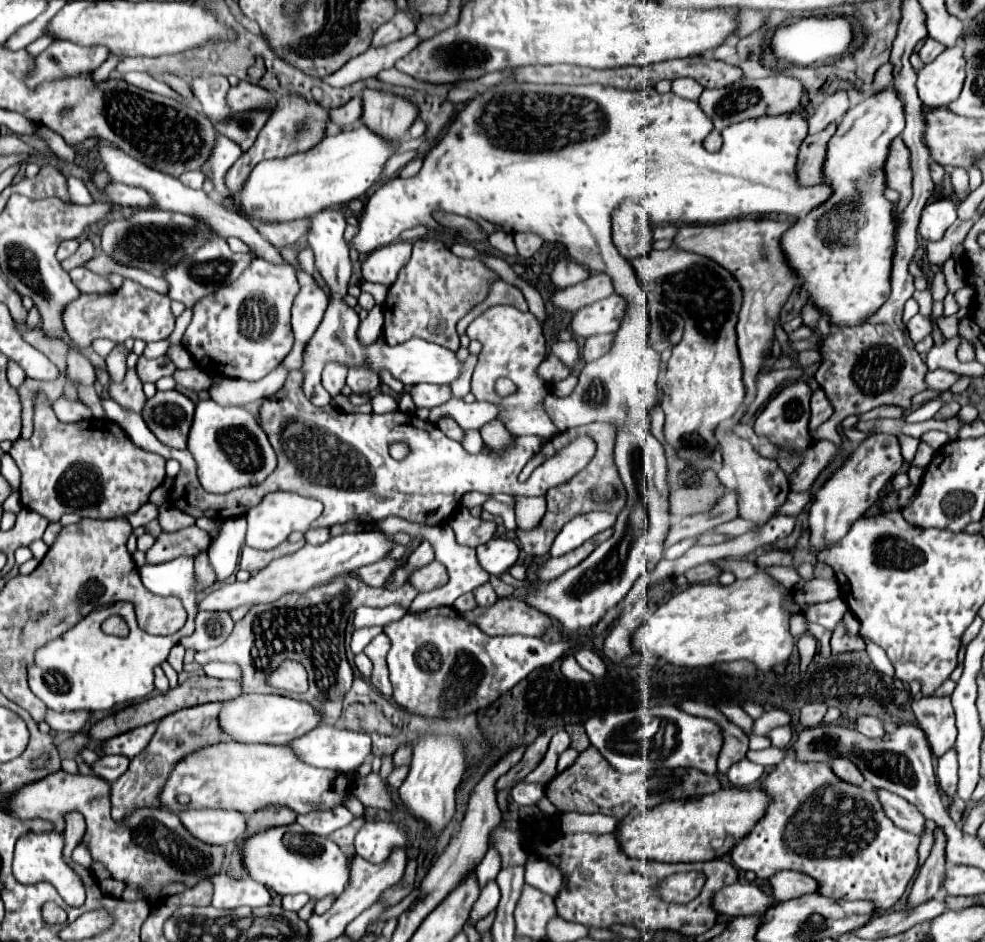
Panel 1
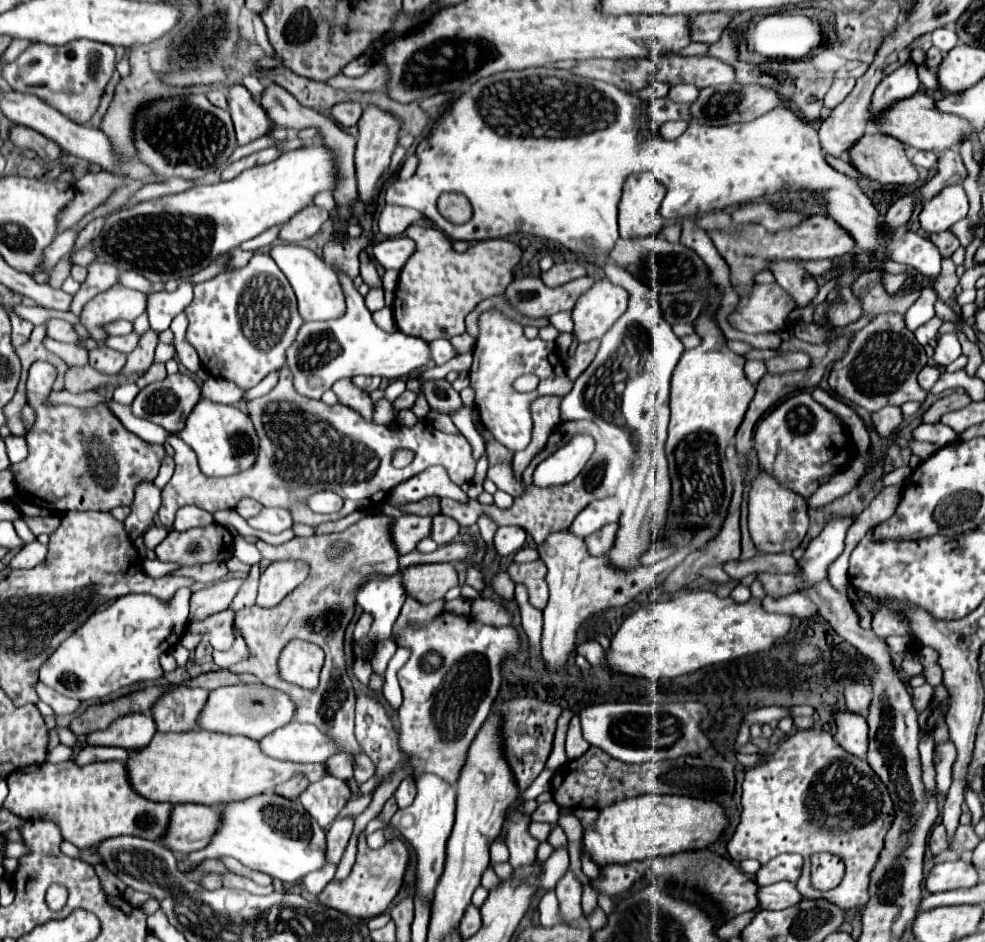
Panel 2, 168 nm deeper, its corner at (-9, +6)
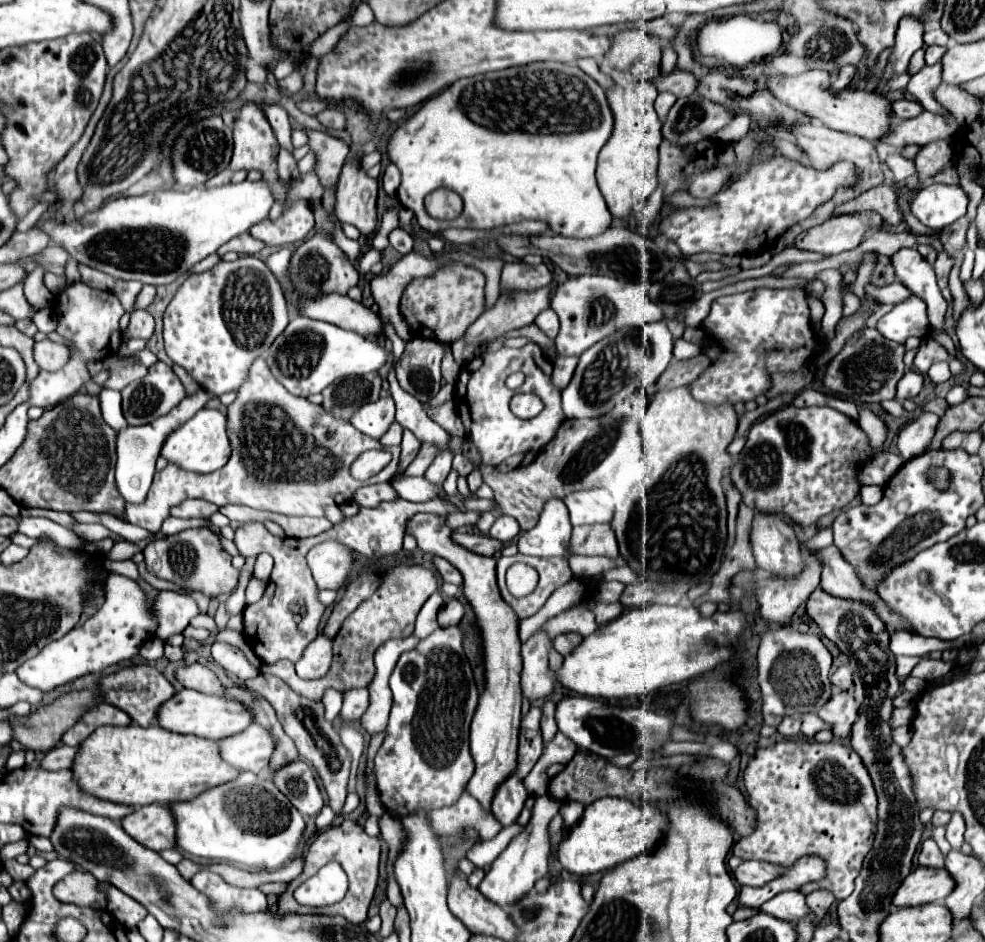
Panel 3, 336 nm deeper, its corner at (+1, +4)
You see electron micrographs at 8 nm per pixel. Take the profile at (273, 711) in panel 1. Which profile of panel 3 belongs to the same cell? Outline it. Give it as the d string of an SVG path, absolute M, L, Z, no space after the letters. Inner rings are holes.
M180 689L170 701L166 701L160 707L158 723L168 731L176 731L176 733L184 733L184 735L190 733L190 735L200 735L204 739L224 739L224 737L242 733L248 725L252 725L254 713L238 699L206 695L206 693L192 691L192 689Z

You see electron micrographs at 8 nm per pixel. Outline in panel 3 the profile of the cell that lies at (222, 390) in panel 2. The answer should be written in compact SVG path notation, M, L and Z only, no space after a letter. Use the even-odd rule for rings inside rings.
M198 389L194 395L184 397L184 401L180 405L176 405L166 417L160 417L156 421L152 421L150 425L142 425L142 427L128 427L124 431L118 433L118 463L116 463L116 485L120 495L124 497L124 501L132 501L136 505L140 505L140 501L144 501L144 497L148 495L148 489L152 485L152 477L154 477L154 465L156 459L160 455L160 447L164 443L164 439L172 433L172 429L176 429L176 425L182 425L184 421L188 421L196 411L200 411L202 407L206 407L206 403L210 399L214 399L214 393L208 393L206 389Z

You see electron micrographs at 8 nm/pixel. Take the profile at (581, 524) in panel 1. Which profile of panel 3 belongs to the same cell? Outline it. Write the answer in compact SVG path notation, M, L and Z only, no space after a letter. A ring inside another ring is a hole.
M588 489L570 493L568 497L564 497L564 503L570 511L572 527L610 523L614 515L614 503L606 489Z

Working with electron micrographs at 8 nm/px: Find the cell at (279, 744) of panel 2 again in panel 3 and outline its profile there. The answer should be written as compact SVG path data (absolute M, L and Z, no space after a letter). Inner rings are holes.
M250 725L246 731L220 739L222 759L240 771L262 773L276 749L276 739L262 725Z

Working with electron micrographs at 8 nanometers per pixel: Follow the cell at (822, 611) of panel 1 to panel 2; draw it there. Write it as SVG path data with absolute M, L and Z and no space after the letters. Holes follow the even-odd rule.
M790 595L786 599L776 599L776 601L770 597L764 597L760 603L768 613L786 613L786 615L796 615L796 617L818 615L818 611L810 603L808 595Z

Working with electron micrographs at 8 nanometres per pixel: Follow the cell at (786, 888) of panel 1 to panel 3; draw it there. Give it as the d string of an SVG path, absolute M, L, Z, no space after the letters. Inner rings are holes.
M742 861L740 867L734 871L734 877L740 885L750 887L762 887L774 877L782 875L786 869L780 869L780 865L768 865L762 861Z

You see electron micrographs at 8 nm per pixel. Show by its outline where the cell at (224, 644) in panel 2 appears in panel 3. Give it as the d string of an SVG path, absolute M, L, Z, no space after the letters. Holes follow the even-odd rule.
M214 641L212 643L212 657L218 665L222 665L226 669L228 675L234 675L238 677L240 681L244 679L250 679L250 677L256 677L256 669L248 663L248 659L244 657L244 653L234 647L234 645L228 645L228 643L220 643L220 641Z

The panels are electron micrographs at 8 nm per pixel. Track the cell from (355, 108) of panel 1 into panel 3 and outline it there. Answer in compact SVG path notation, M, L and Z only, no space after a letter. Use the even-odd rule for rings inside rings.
M324 109L316 117L328 129L346 129L346 115L340 109Z

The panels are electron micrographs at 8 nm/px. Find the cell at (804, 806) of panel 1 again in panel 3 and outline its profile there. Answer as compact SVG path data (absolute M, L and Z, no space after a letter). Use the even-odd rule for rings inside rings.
M782 741L772 747L756 749L752 761L744 771L744 787L748 793L748 805L756 811L756 825L752 835L742 837L732 845L732 855L740 859L758 859L792 867L804 855L818 855L828 865L826 879L808 883L798 891L808 895L818 889L830 891L838 901L846 899L854 891L854 879L860 873L862 861L874 843L876 833L876 791L872 779L862 765L862 759L840 743L818 741Z

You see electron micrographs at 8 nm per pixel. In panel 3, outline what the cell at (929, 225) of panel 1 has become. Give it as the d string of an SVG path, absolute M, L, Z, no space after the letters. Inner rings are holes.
M932 183L916 193L910 209L922 225L930 229L942 229L964 217L966 205L968 197L962 187Z

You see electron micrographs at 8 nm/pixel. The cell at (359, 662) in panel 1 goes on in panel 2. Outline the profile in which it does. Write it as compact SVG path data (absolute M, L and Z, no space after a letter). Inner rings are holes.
M362 659L354 661L354 665L352 665L352 675L354 675L362 685L366 685L368 679L370 679L370 675L372 675L370 663L368 663L368 661L362 661Z

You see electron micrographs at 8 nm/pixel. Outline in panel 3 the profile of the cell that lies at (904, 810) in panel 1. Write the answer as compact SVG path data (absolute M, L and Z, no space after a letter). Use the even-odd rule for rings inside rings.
M926 839L922 843L918 863L924 865L924 867L942 867L944 865L944 855L940 853L940 849L938 849L934 839Z

